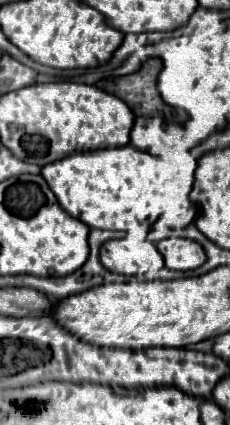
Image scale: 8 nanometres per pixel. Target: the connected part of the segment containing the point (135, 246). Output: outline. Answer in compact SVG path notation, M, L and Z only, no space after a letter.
M109 240L101 248L99 256L107 270L125 276L141 276L151 270L161 270L165 266L157 246L149 240Z

